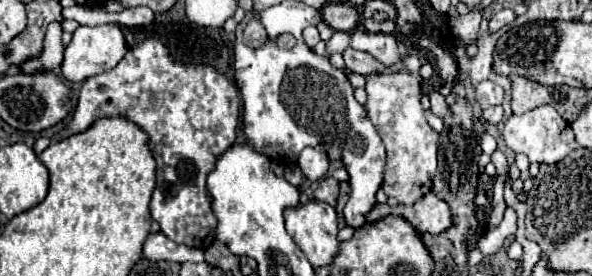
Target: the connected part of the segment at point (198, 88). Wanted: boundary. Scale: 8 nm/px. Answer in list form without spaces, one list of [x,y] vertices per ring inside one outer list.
[[[145,39],[141,45],[129,49],[125,57],[109,71],[89,77],[81,91],[79,103],[73,115],[73,121],[65,131],[61,131],[55,139],[69,137],[71,133],[85,131],[97,117],[113,117],[123,115],[137,123],[141,129],[149,133],[151,151],[157,159],[157,185],[151,199],[151,215],[159,223],[161,233],[165,233],[171,241],[207,249],[215,241],[217,217],[213,213],[213,199],[207,191],[207,175],[213,171],[217,157],[221,157],[235,141],[235,129],[239,121],[239,91],[237,87],[221,73],[207,65],[179,65],[163,41]]]

